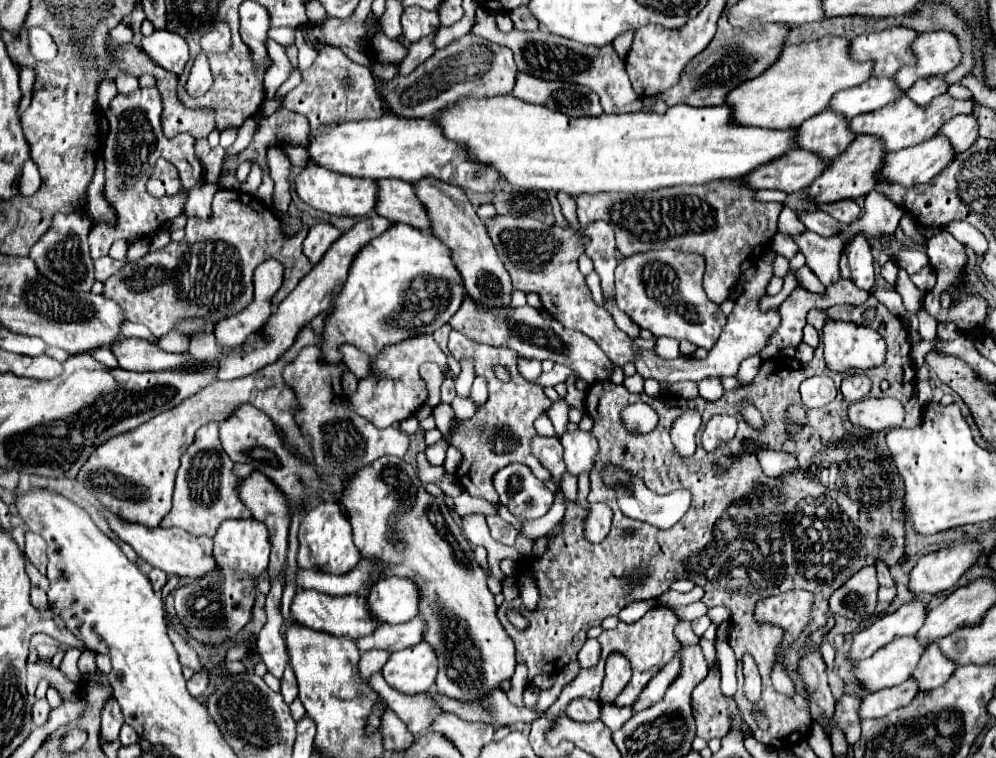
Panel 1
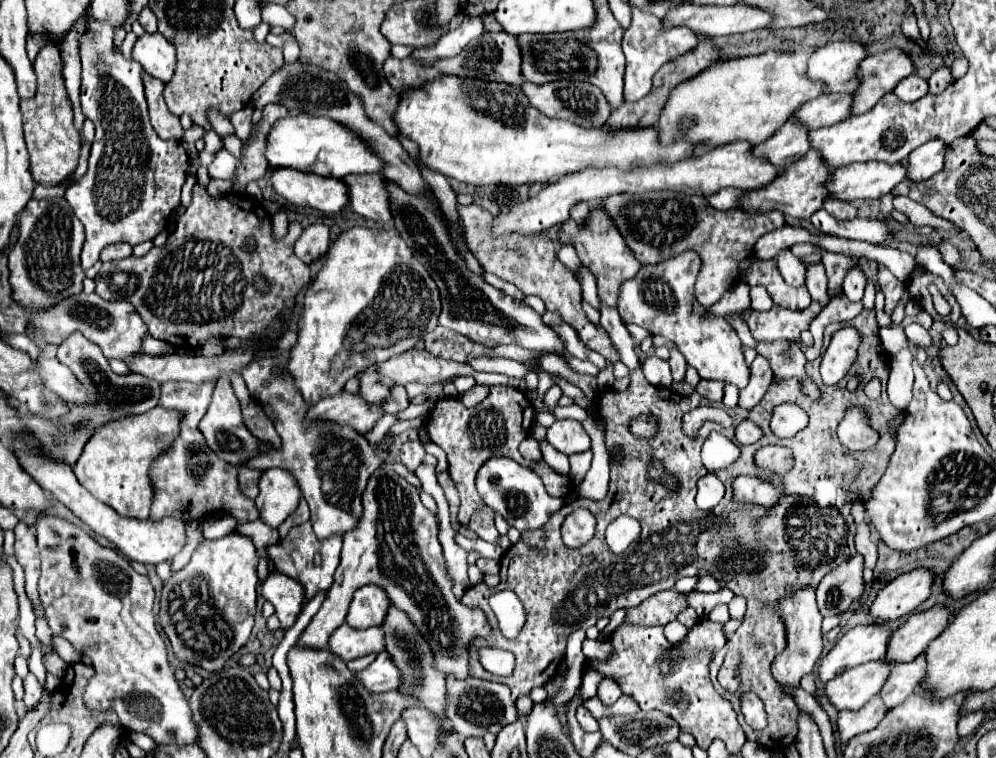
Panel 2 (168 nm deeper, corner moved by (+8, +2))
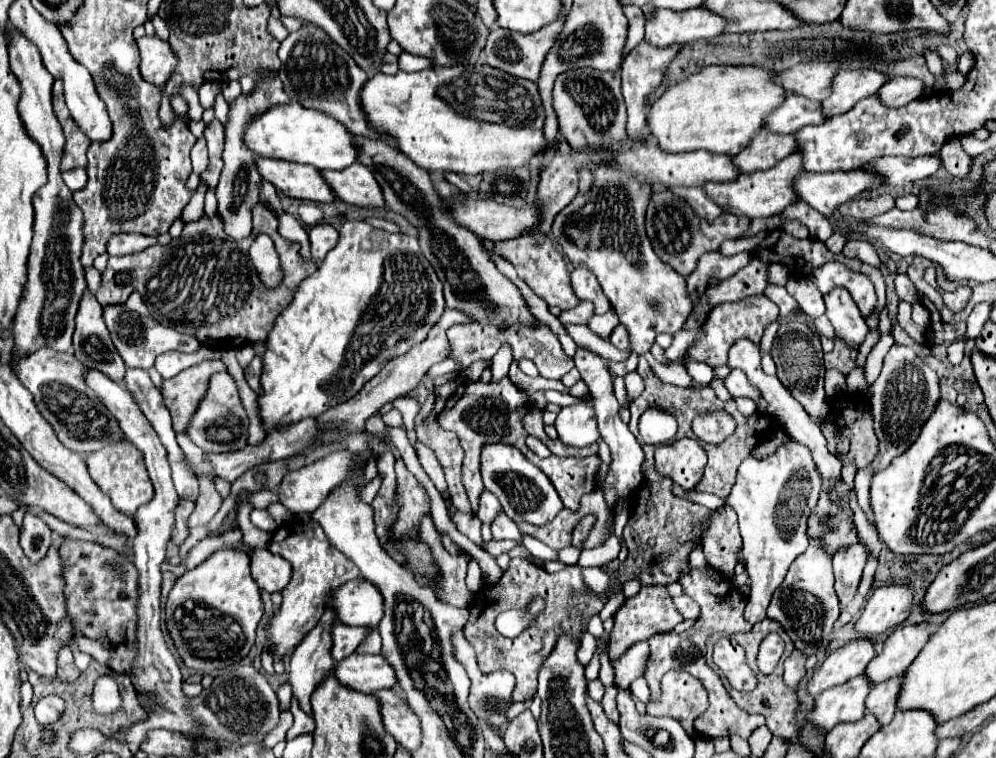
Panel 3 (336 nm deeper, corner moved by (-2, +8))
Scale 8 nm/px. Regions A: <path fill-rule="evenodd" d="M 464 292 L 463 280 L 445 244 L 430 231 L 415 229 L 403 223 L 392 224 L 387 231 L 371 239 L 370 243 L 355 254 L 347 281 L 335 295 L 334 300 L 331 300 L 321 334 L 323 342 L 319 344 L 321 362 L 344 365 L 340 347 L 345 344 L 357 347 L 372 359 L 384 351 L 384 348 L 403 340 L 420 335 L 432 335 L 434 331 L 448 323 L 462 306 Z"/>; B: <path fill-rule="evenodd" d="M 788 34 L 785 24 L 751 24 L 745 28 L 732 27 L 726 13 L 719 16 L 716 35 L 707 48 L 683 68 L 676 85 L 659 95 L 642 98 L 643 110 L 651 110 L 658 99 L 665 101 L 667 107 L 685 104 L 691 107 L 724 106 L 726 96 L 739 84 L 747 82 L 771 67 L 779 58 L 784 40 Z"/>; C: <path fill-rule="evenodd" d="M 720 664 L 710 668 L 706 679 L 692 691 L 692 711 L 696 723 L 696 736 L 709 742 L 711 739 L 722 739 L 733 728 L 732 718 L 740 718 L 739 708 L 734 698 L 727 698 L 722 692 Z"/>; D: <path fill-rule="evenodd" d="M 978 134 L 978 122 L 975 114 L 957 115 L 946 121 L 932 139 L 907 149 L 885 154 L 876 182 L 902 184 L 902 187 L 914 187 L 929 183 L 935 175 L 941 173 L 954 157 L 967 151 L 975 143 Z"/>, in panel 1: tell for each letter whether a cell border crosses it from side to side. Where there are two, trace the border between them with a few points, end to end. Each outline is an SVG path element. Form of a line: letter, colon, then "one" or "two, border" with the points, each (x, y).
A: one
B: one
C: one
D: two, border (938, 134), (947, 140), (954, 156)

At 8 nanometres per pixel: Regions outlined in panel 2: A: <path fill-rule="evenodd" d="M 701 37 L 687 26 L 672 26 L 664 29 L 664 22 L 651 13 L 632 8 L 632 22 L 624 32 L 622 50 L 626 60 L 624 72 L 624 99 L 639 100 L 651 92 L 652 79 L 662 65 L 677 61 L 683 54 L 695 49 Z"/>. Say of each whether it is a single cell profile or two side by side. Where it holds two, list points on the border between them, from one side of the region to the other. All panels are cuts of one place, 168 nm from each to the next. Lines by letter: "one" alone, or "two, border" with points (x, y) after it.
A: one

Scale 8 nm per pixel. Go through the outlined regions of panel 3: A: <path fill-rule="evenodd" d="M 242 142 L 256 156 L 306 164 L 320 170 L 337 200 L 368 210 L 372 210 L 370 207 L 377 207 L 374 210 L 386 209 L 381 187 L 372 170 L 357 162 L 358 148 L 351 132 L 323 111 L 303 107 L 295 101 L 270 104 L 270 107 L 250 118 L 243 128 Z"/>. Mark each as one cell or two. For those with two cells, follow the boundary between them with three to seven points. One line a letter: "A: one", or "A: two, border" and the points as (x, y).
A: two, border (356, 162), (340, 169), (320, 170)

